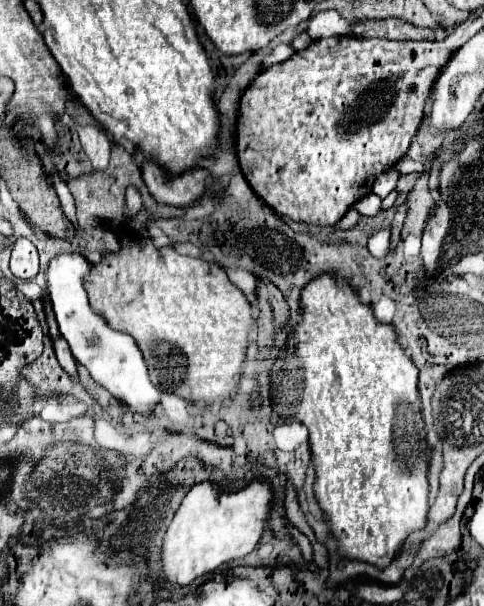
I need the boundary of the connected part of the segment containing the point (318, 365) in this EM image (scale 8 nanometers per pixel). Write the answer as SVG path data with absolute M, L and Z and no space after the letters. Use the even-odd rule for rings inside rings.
M323 273L319 277L315 277L313 281L309 281L303 291L301 291L301 321L297 327L289 329L287 333L287 345L279 351L279 357L273 361L273 367L269 371L269 381L271 381L271 405L273 405L273 413L271 419L277 421L277 417L281 419L295 419L301 421L303 425L307 425L309 435L311 435L311 459L315 463L315 471L317 471L317 481L315 481L315 495L317 501L329 521L331 533L335 535L337 543L339 543L339 553L349 557L349 559L359 559L365 563L371 563L379 569L387 567L395 553L401 549L401 545L405 543L407 535L411 531L423 529L427 523L427 511L429 511L429 483L427 483L427 467L429 467L429 445L425 439L425 429L423 429L423 417L421 417L421 401L419 401L419 391L417 391L417 369L413 365L413 361L407 357L407 353L401 349L399 341L397 341L397 333L393 329L393 325L381 323L375 319L371 305L365 305L359 301L357 291L349 285L337 285L337 277L333 273Z

